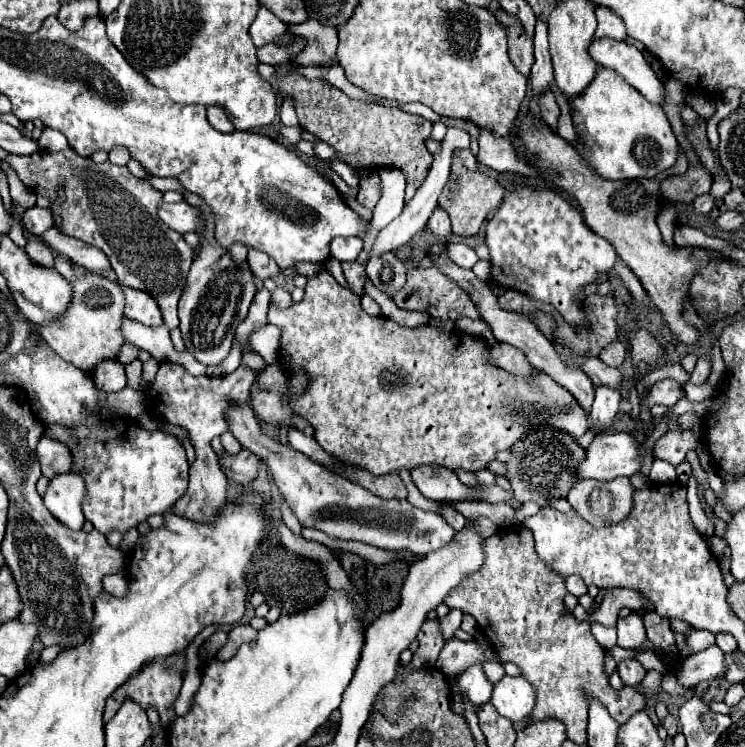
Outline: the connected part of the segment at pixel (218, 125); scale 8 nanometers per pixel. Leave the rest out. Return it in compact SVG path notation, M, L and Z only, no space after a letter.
M208 108L208 120L220 132L232 132L234 130L234 124L228 120L224 108Z

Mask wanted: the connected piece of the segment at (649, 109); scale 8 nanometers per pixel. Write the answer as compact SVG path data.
M600 66L584 94L572 100L572 120L576 132L582 136L582 140L578 140L582 156L604 178L654 178L676 162L678 142L664 110L650 104L608 68Z

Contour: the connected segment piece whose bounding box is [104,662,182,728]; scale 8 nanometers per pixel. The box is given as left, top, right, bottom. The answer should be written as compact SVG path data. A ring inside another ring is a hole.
M152 662L148 668L138 672L134 678L130 678L126 684L122 684L108 700L104 708L104 722L108 722L118 708L122 706L124 698L132 698L142 708L156 706L160 714L160 722L164 728L170 728L176 720L176 714L172 710L172 702L178 698L182 686L182 676L168 668L166 664Z

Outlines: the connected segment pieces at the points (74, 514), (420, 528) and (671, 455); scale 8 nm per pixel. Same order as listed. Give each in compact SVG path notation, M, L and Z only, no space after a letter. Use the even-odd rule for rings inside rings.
M66 472L50 480L50 486L44 494L44 504L62 524L72 530L82 530L84 492L84 480L72 472Z
M230 406L226 418L230 432L242 448L248 448L266 462L276 486L280 488L284 500L292 506L302 526L318 528L340 540L360 540L382 550L410 550L416 556L426 556L436 548L444 548L444 544L456 536L456 530L448 526L440 514L418 510L408 500L382 500L342 476L332 476L328 468L310 460L302 452L268 438L262 434L260 422L254 418L252 410L238 410L236 406Z
M684 430L682 434L680 432L668 432L660 440L656 440L654 448L656 448L654 450L656 458L666 460L672 466L678 466L680 462L684 462L686 452L690 448L696 448L696 442L694 442L694 434L690 430Z

